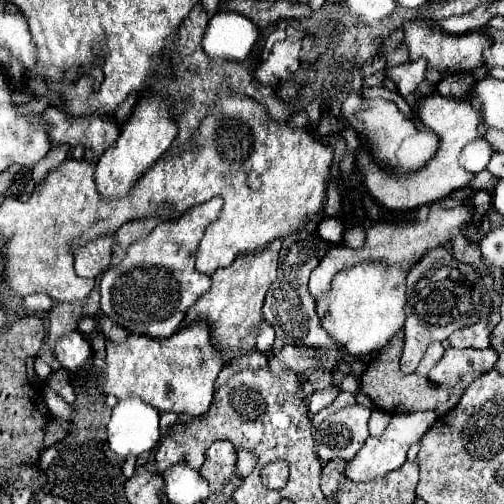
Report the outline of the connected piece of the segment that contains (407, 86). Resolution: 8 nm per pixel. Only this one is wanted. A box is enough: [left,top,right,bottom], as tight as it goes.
[387,58,427,96]

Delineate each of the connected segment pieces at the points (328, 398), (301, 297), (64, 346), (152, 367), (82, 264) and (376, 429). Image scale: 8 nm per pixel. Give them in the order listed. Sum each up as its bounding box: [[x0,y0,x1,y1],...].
[[309,388,339,414],[263,232,339,350],[55,330,91,370],[101,324,225,416],[73,236,113,278],[369,408,391,436]]

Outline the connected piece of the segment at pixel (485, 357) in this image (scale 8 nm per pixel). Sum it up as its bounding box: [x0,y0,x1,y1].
[429,348,497,396]

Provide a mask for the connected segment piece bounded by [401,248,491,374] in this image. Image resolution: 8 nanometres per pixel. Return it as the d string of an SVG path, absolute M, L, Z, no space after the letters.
M435 248L407 274L407 304L405 304L405 348L401 358L403 372L417 370L431 342L443 342L455 330L475 324L479 316L491 312L491 294L479 274L465 262L459 262L449 248Z

